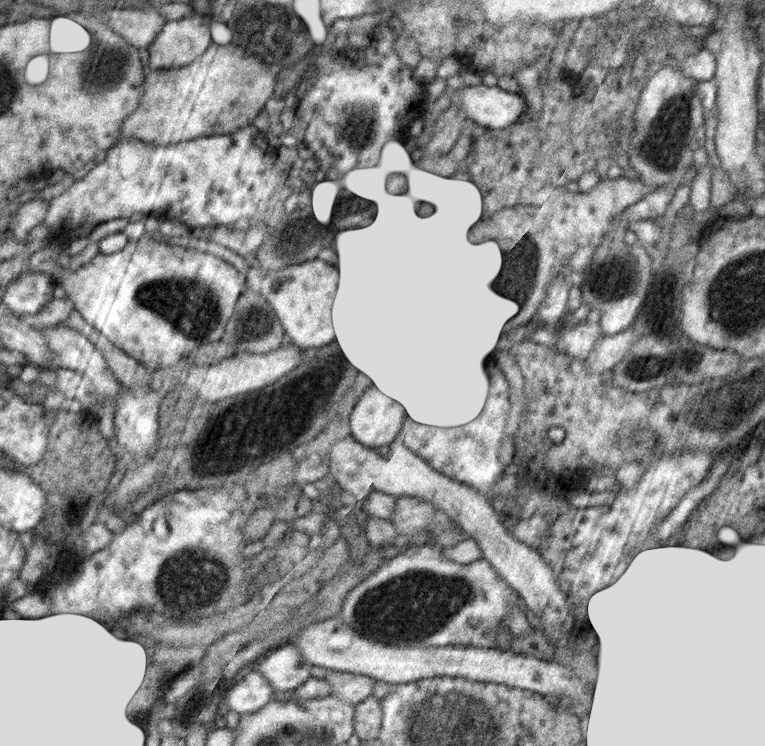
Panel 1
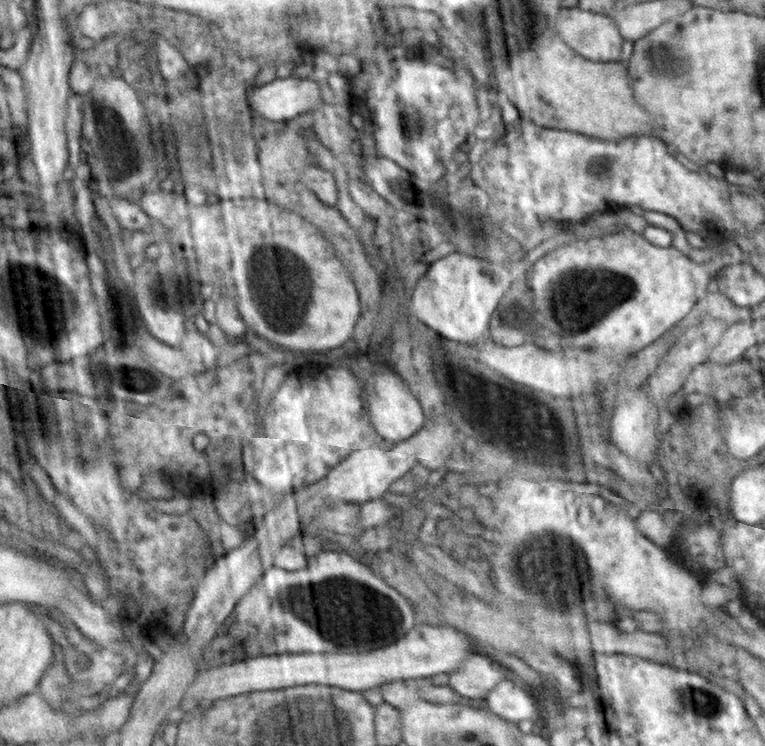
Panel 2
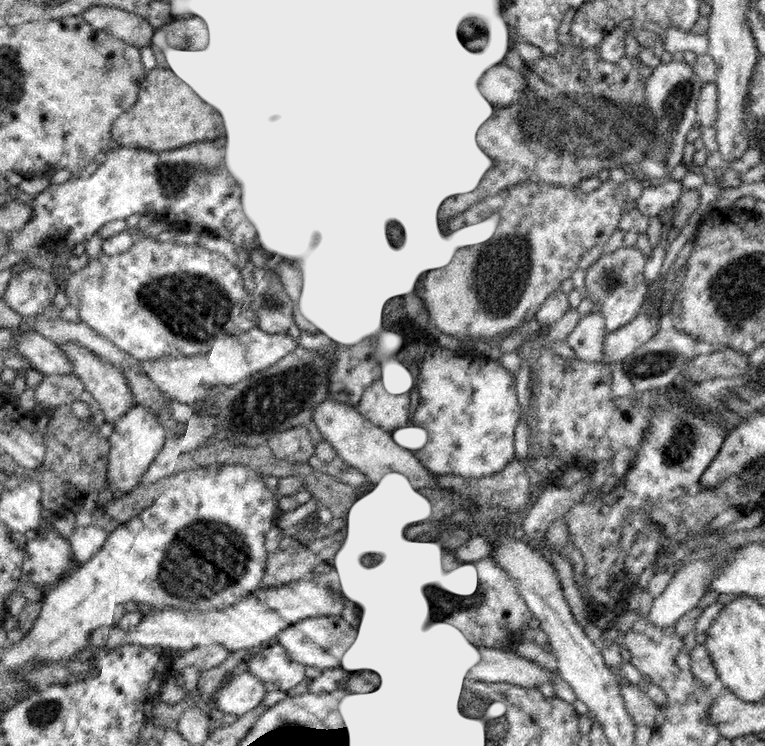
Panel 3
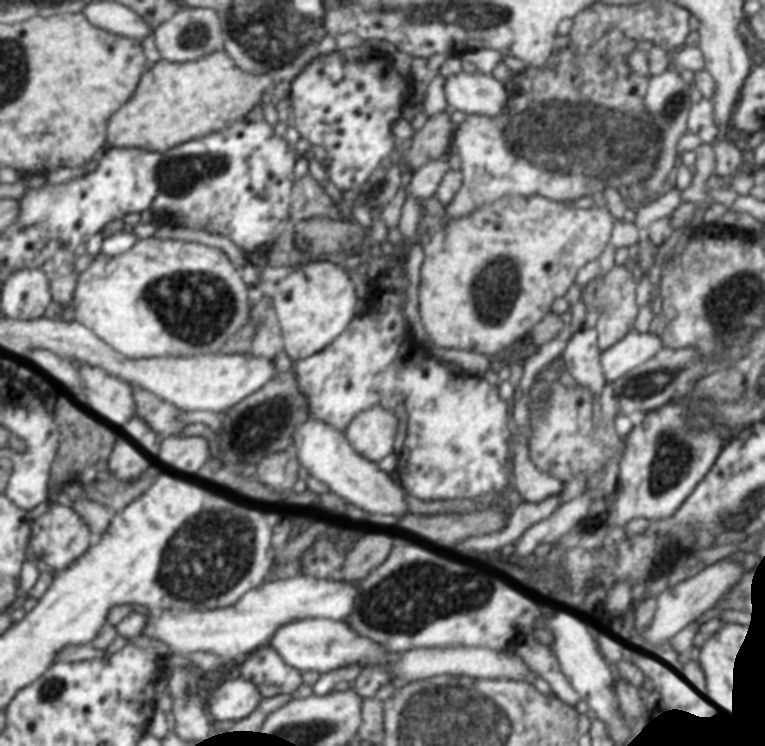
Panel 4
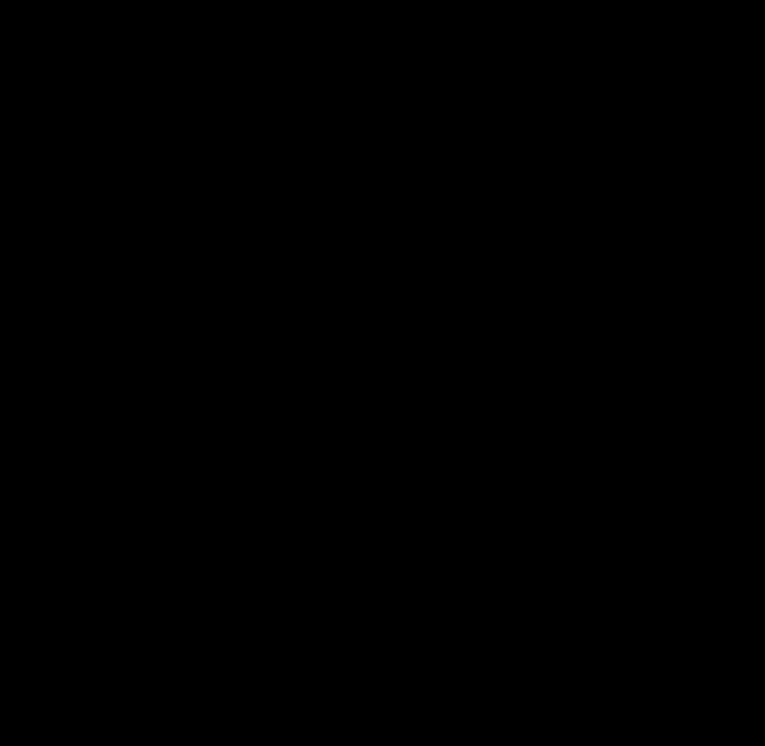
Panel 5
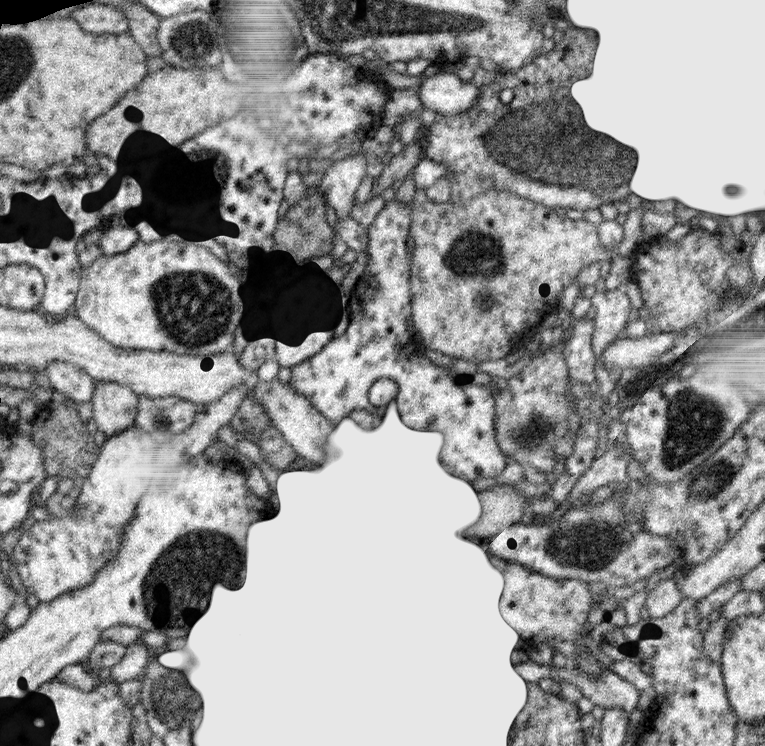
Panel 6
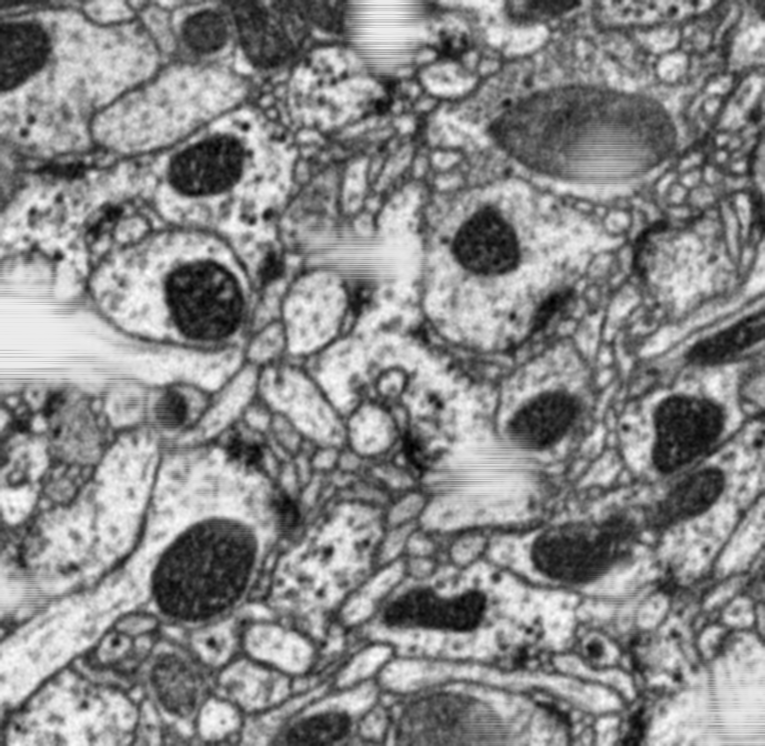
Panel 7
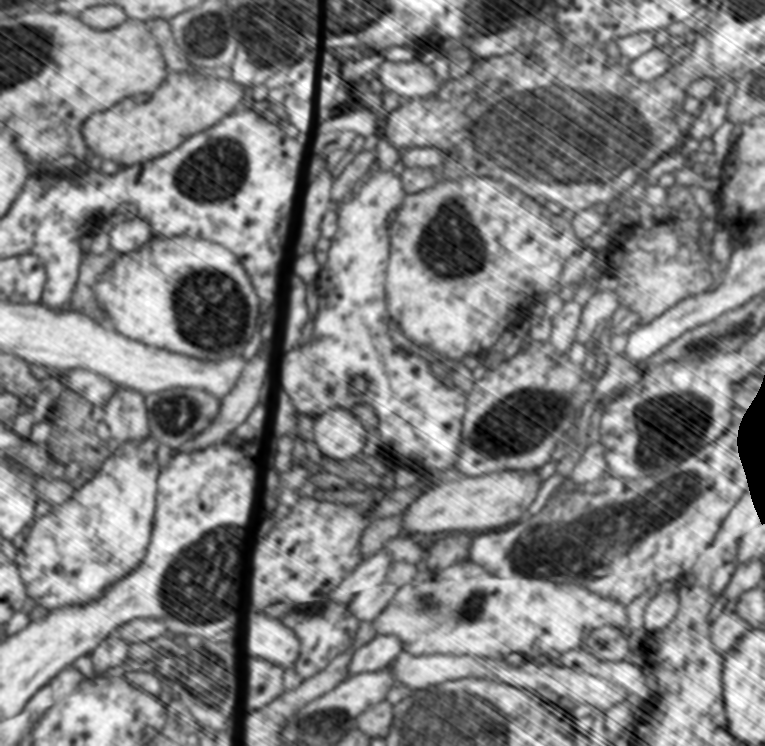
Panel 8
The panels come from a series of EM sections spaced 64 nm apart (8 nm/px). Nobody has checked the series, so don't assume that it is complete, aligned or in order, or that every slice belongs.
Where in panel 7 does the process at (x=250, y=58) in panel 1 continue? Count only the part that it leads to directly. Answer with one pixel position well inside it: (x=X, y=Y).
(x=183, y=97)

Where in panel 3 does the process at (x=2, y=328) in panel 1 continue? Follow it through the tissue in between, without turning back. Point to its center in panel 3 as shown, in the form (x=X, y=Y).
(x=46, y=357)

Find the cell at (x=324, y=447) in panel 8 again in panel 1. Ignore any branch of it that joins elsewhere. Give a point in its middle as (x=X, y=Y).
(x=378, y=417)

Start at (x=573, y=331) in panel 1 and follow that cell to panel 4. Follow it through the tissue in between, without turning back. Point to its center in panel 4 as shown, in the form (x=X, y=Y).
(x=582, y=358)

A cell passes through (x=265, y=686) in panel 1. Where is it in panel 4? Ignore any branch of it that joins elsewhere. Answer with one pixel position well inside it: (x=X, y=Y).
(x=232, y=701)

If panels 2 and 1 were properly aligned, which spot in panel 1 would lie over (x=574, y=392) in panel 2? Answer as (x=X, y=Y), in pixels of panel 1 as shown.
(x=197, y=399)

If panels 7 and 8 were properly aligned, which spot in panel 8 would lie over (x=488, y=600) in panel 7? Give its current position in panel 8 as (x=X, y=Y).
(x=494, y=596)

